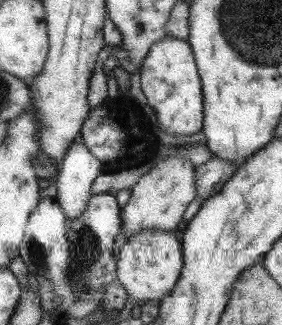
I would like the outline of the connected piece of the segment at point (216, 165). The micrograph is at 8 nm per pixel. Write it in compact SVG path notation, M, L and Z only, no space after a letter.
M214 156L194 167L195 196L201 203L210 198L213 195L213 184L226 182L236 169L236 163L229 163Z

